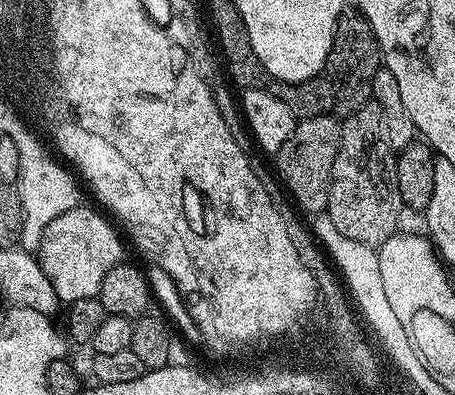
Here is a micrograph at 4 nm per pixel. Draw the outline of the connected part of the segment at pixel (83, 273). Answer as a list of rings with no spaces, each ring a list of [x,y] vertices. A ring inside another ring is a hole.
[[[77,207],[66,211],[66,215],[58,215],[58,219],[54,219],[54,223],[46,227],[44,237],[40,241],[40,266],[42,271],[46,271],[62,303],[99,297],[102,279],[106,279],[106,271],[121,264],[123,258],[120,257],[124,249],[120,246],[119,235],[116,234],[117,226],[103,212],[95,213],[92,209],[84,208]]]

